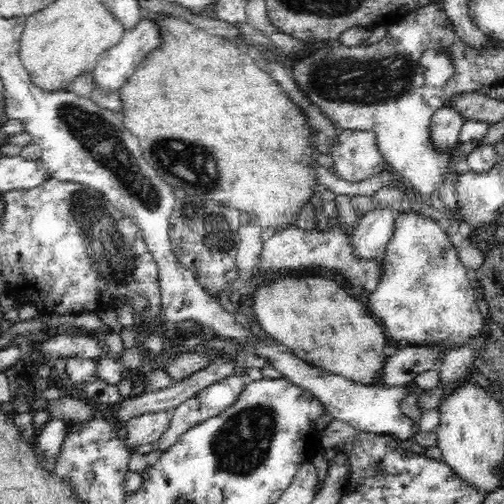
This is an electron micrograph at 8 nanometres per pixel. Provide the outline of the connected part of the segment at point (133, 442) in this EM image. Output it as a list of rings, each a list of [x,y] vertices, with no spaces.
[[[168,411],[144,413],[128,420],[124,425],[128,431],[125,441],[128,451],[132,447],[156,443],[169,428],[170,420]]]

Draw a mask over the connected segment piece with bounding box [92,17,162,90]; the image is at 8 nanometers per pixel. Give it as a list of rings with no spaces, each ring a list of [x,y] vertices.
[[[142,17],[134,28],[125,30],[122,40],[102,53],[92,72],[98,87],[119,90],[148,52],[161,46],[161,36],[156,17]]]

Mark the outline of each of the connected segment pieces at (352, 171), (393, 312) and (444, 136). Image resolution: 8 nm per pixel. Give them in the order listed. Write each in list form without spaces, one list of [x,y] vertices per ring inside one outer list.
[[[339,132],[336,142],[328,148],[333,174],[340,180],[362,182],[386,170],[375,148],[373,132]]]
[[[404,212],[404,214],[398,214],[394,216],[394,232],[391,235],[390,242],[387,244],[387,248],[383,253],[382,258],[382,273],[377,284],[375,292],[372,292],[368,297],[368,310],[377,319],[382,318],[384,320],[384,332],[388,338],[392,338],[394,342],[402,344],[406,342],[410,346],[447,346],[448,350],[454,348],[456,344],[465,342],[469,339],[474,339],[480,336],[484,328],[484,318],[480,315],[477,308],[477,296],[475,288],[472,285],[472,279],[468,278],[466,267],[462,264],[459,257],[459,252],[452,244],[449,236],[446,234],[442,223],[432,218],[426,218],[422,214],[416,214],[416,212]]]
[[[445,105],[432,115],[430,137],[438,151],[449,149],[459,142],[459,132],[464,121],[462,115],[450,110],[450,107]]]

